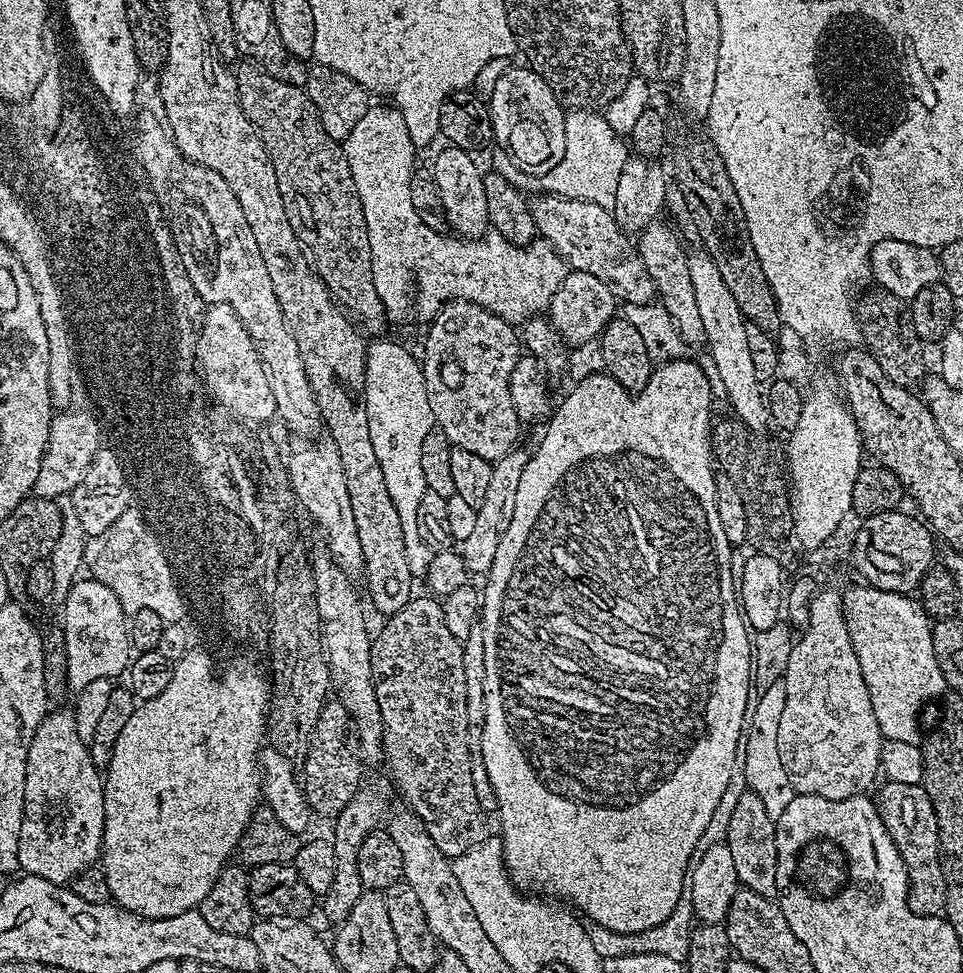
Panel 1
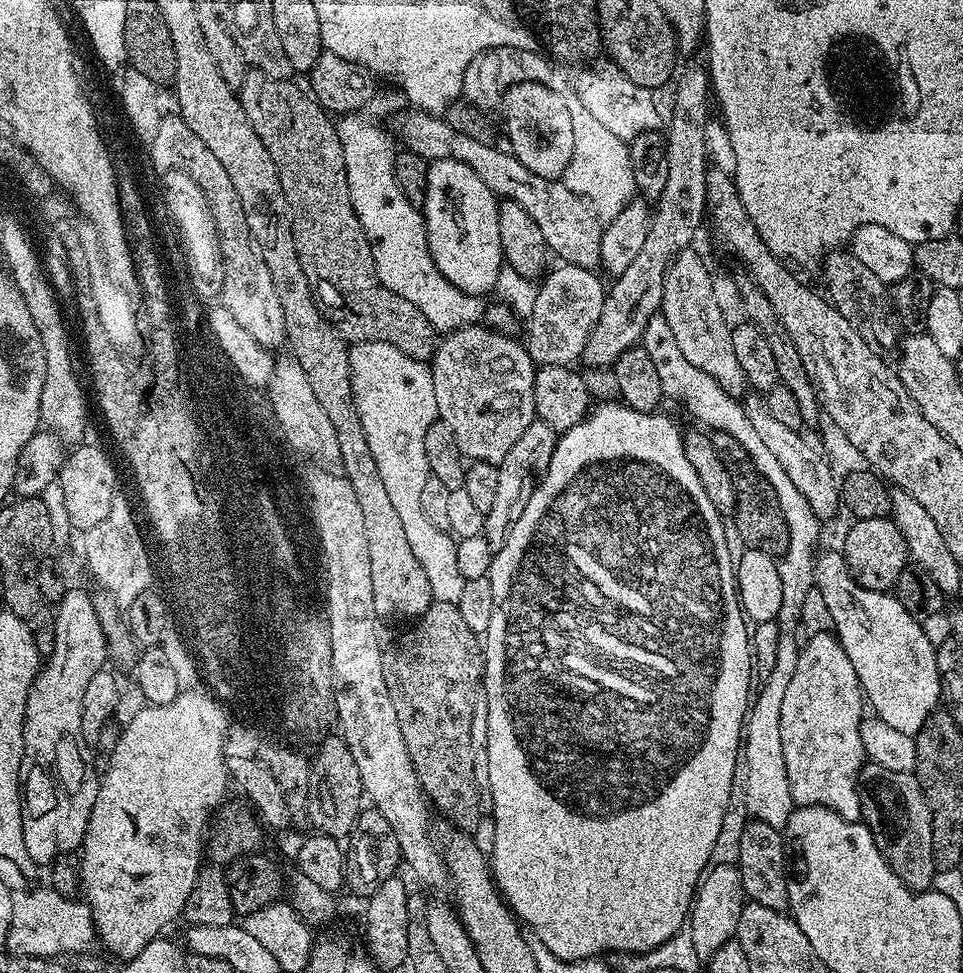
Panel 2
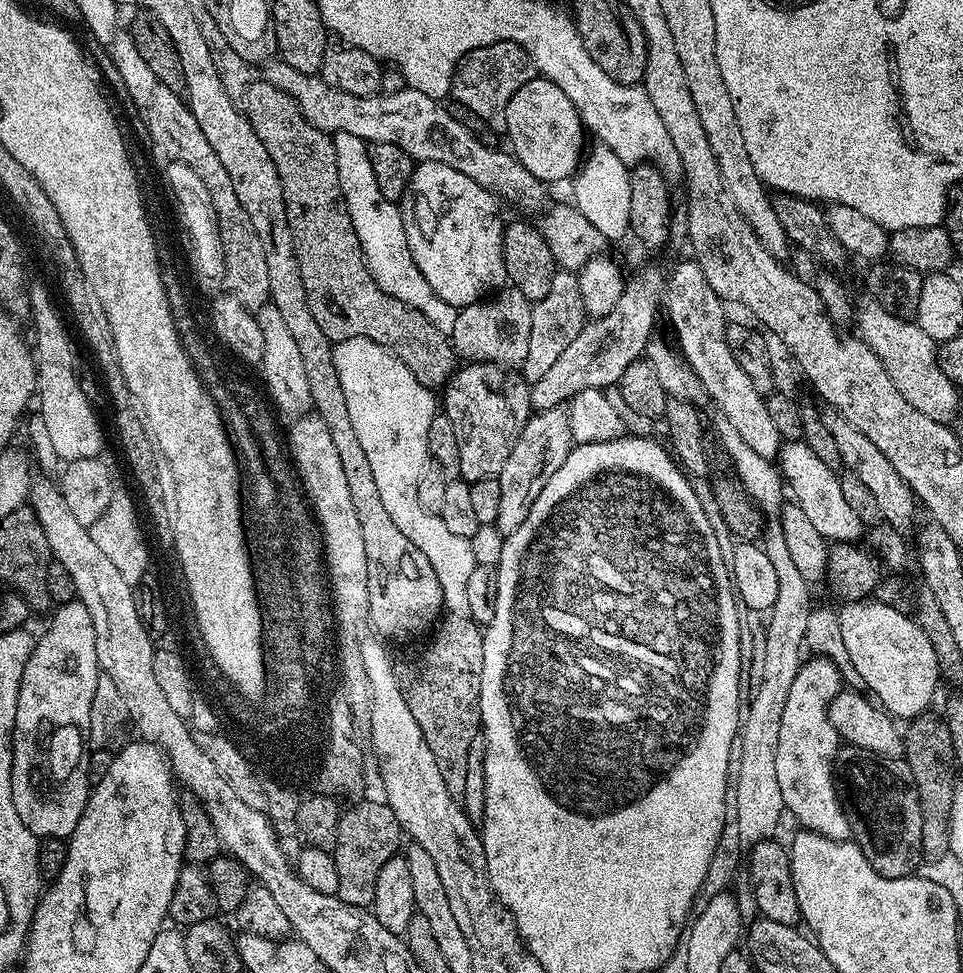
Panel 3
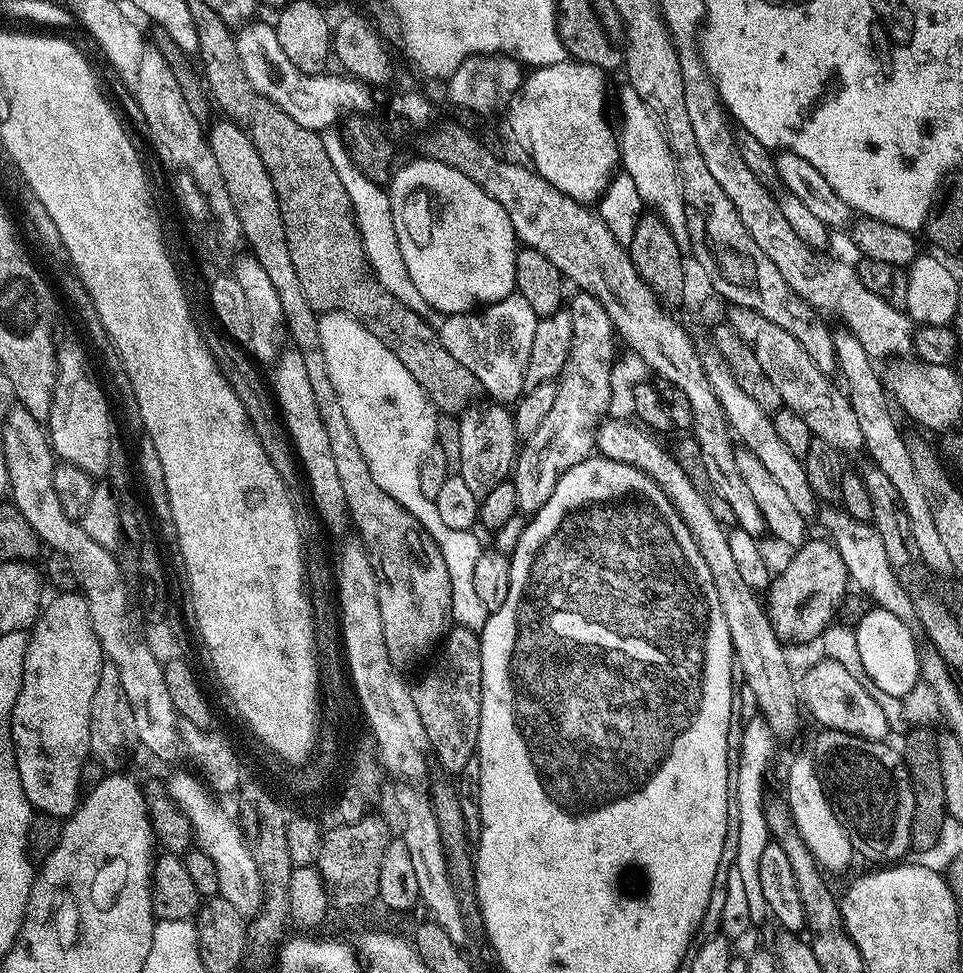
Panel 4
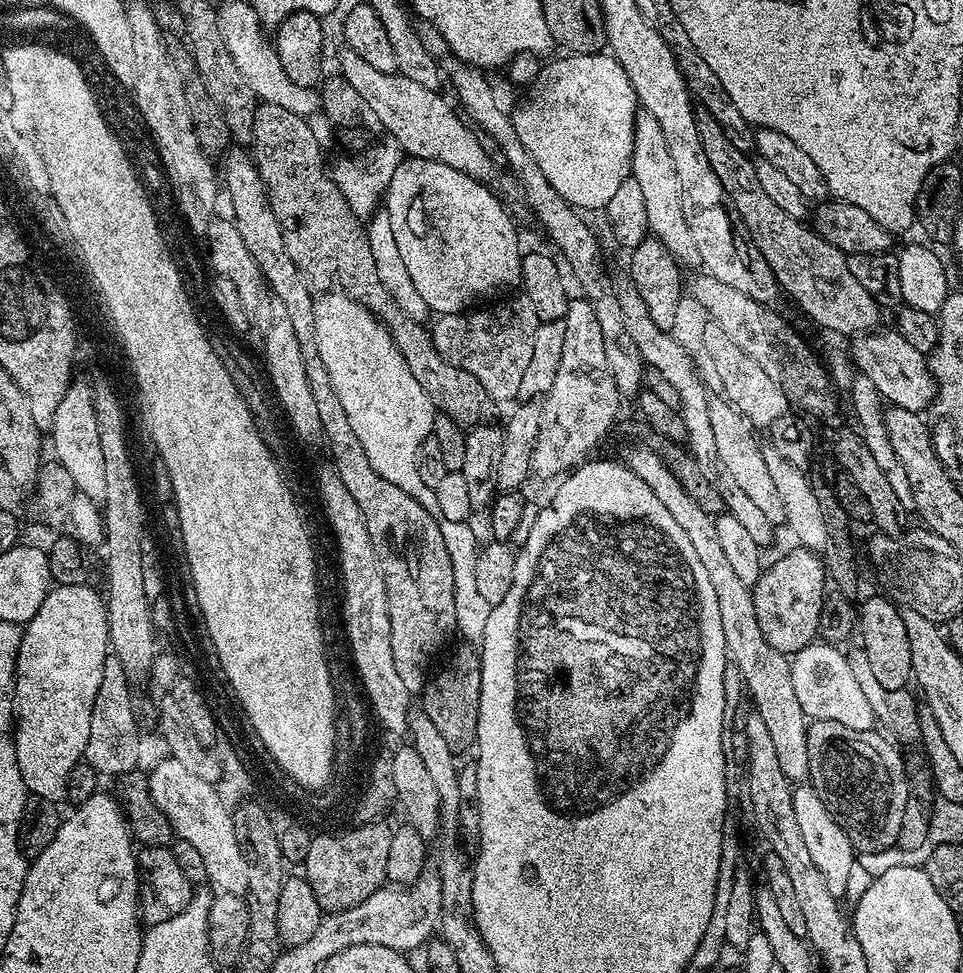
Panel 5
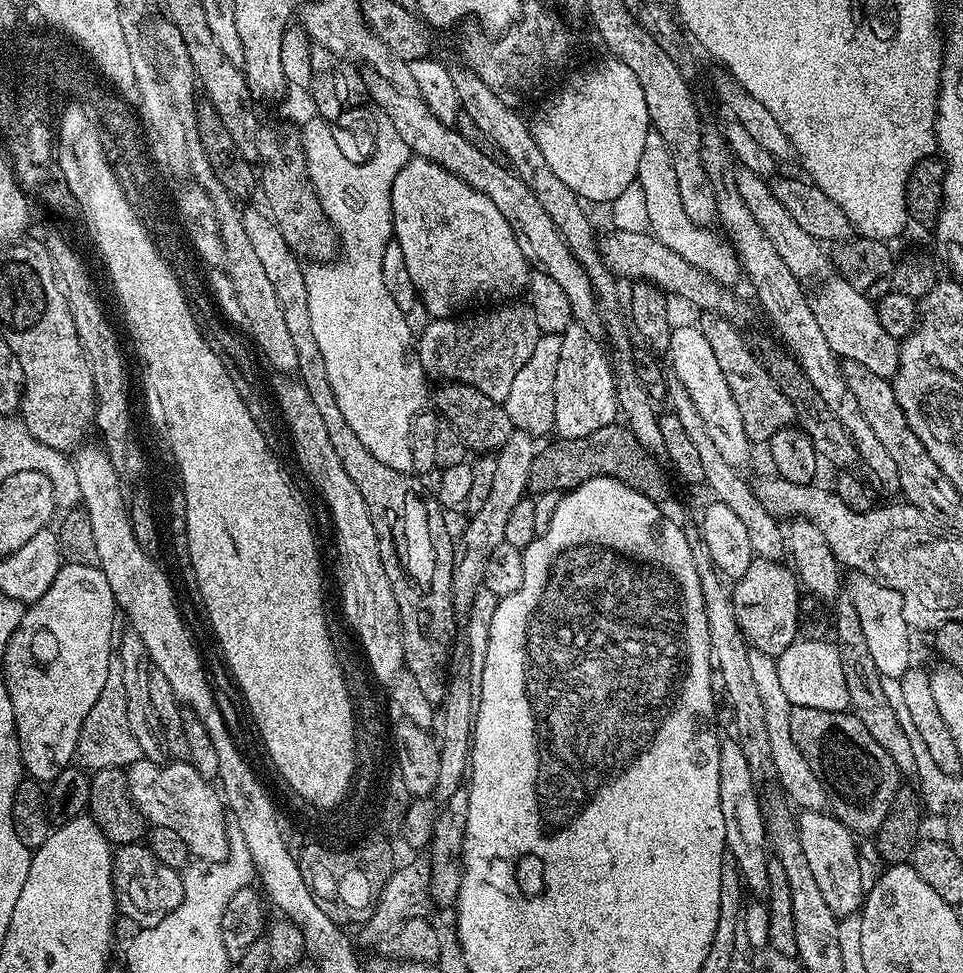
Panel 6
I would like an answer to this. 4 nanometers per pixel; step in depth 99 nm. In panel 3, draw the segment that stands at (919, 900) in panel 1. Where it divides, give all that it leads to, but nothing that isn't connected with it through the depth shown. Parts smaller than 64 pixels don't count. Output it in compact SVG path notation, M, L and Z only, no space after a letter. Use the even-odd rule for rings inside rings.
M844 746L836 753L834 779L840 803L848 815L852 840L862 850L870 866L874 866L874 870L886 878L913 875L922 863L922 806L908 763L903 758L876 756L870 750Z

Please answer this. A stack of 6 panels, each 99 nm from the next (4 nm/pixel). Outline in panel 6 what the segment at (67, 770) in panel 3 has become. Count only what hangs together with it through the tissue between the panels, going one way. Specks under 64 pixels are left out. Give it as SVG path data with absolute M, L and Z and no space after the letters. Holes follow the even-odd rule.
M67 562L61 563L58 574L54 574L50 590L25 607L22 622L18 622L18 630L14 630L2 653L2 679L10 694L10 706L14 706L20 757L31 779L50 782L73 763L82 722L86 722L86 714L90 714L94 702L98 702L98 694L102 694L102 686L106 686L110 658L114 655L112 631L116 628L116 612L118 605L106 574L95 564L78 566Z

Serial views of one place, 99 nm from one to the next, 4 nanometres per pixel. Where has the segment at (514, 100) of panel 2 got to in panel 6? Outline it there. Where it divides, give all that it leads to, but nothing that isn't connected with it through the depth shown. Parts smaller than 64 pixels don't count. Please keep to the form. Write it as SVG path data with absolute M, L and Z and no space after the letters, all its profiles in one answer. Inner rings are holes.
M607 58L608 60L596 60L593 64L588 64L585 68L580 68L577 72L572 72L564 80L564 85L557 90L553 96L548 96L536 108L532 120L530 116L530 127L532 129L532 137L534 142L538 142L538 150L542 150L542 158L546 158L550 170L554 170L554 174L558 174L558 178L562 178L562 182L566 182L566 186L570 190L574 190L574 194L579 196L581 201L589 202L593 200L596 204L611 205L614 198L618 198L618 194L622 194L622 190L626 190L626 186L637 183L636 175L638 174L638 166L642 162L642 150L646 150L646 142L652 119L646 110L646 98L642 94L642 85L639 84L638 78L634 78L634 70L630 70L630 66L626 66L620 60L615 58Z

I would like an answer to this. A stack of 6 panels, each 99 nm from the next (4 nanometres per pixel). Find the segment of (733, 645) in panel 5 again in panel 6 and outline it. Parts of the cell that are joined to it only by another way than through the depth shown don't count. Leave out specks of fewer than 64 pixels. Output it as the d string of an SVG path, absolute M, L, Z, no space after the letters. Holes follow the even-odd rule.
M755 650L749 651L750 671L754 677L754 686L758 689L758 698L762 698L762 710L766 710L766 731L770 737L770 758L772 771L776 778L779 791L788 797L797 809L806 812L823 812L828 808L826 790L822 786L820 777L810 770L806 758L802 758L802 750L794 746L790 738L790 714L793 704L786 698L782 685L778 679L778 666L776 657L767 656Z

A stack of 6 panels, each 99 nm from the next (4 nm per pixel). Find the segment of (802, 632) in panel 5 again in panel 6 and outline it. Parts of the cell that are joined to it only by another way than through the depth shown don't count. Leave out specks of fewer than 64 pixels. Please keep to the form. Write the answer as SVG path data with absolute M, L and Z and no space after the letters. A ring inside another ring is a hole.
M756 556L750 562L744 577L735 581L730 593L740 633L755 651L778 657L782 650L786 650L786 646L798 639L802 588L795 571L787 563Z

